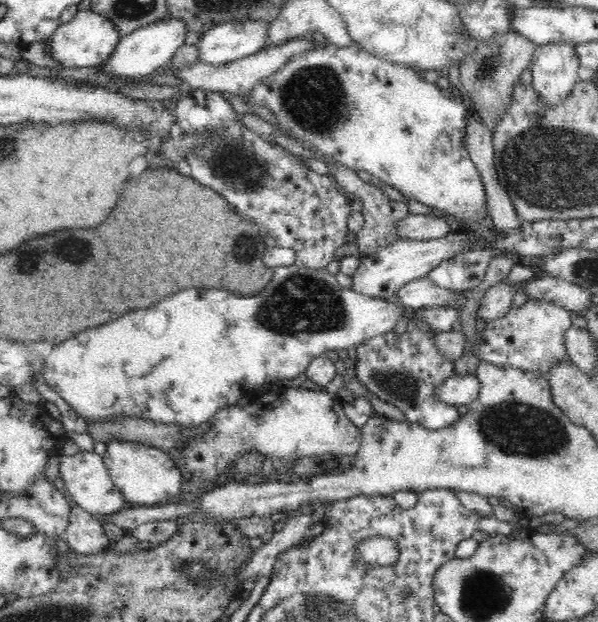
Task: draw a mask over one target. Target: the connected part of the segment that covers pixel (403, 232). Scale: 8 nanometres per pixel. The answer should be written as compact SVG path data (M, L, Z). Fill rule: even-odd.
M409 213L403 220L396 222L396 234L401 240L435 240L447 236L450 232L448 219L438 214Z

